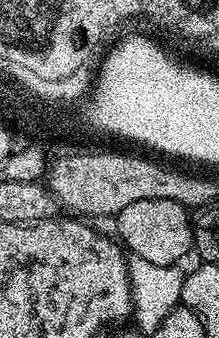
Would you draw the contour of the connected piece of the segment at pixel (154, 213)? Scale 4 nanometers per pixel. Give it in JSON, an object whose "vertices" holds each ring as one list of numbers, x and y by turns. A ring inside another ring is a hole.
{"vertices":[[138,199,138,203,130,203,130,207,122,207,122,211,116,214,114,224,116,224,115,236,119,244,133,257,147,259,150,263,159,265,175,265,183,262,183,257,187,253,193,252,192,244,192,222,193,218,188,217,189,210,180,205,174,199]]}

